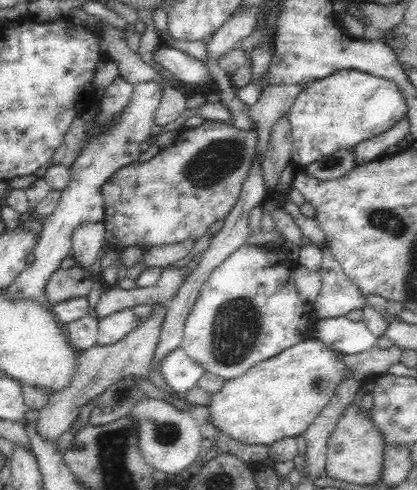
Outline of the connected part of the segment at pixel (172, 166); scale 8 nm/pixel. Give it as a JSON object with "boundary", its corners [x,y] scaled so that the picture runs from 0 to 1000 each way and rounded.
{"boundary":[[[489,243],[463,261],[427,267],[412,294],[357,327],[329,327],[278,347],[245,380],[252,422],[252,490],[259,500],[295,510],[309,502],[403,502],[451,486],[475,490],[506,457],[535,449],[573,408],[585,371],[607,343],[621,292],[612,263],[580,265],[528,247]]]}

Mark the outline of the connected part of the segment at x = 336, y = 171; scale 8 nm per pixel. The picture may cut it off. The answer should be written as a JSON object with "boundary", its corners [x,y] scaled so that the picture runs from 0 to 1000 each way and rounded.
{"boundary":[[[825,302],[746,331],[736,339],[719,341],[734,361],[763,369],[791,369],[837,355],[839,347],[851,343],[847,329],[847,302]]]}

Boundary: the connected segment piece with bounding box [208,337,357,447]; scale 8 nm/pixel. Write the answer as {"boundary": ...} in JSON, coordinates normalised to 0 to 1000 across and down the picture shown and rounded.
{"boundary":[[[743,690],[695,706],[662,727],[624,739],[609,751],[595,755],[585,767],[571,767],[561,776],[540,778],[532,796],[523,804],[508,804],[499,833],[504,853],[523,878],[552,888],[588,906],[619,906],[647,912],[674,894],[707,892],[727,882],[753,861],[772,833],[787,829],[806,796],[825,776],[839,776],[854,767],[854,755],[830,745],[820,724],[808,714],[782,706],[758,690]]]}

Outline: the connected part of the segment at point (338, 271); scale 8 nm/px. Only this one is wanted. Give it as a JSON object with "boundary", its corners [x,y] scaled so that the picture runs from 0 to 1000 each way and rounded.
{"boundary":[[[777,500],[767,502],[775,516],[775,533],[763,551],[770,559],[770,594],[755,608],[751,629],[765,653],[827,645],[844,633],[873,633],[880,622],[875,600],[823,557],[820,545],[791,520],[791,508]]]}

